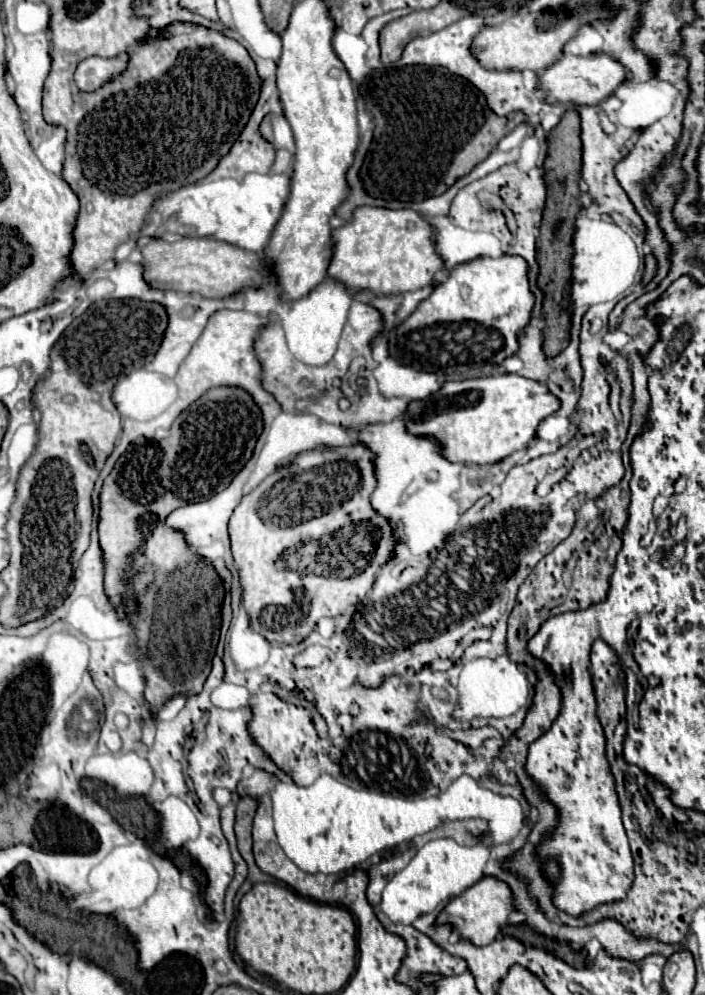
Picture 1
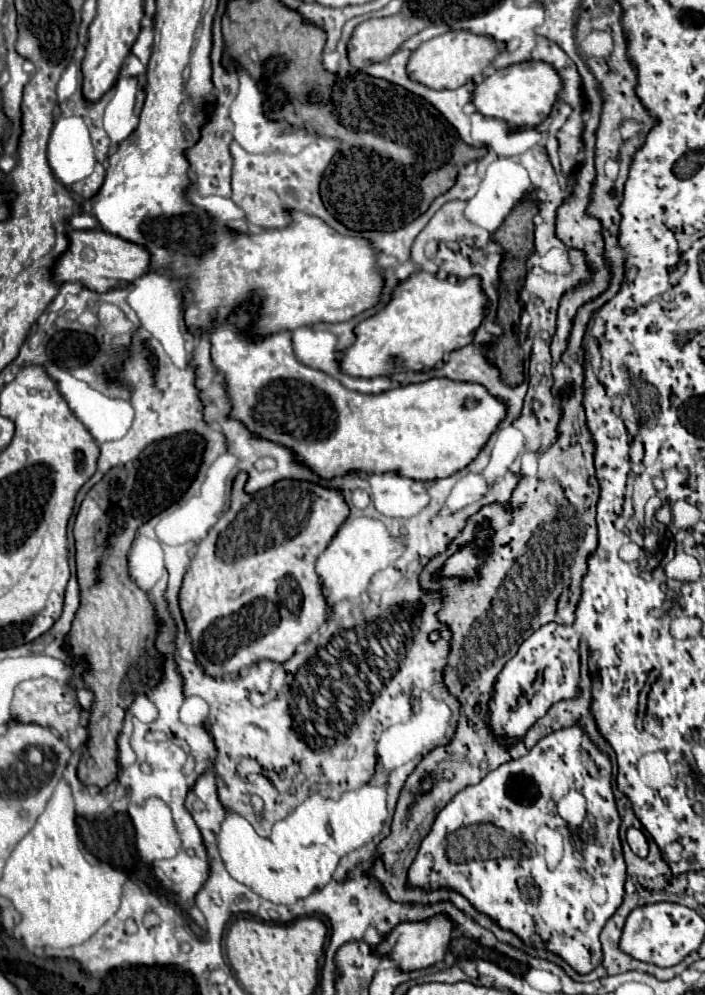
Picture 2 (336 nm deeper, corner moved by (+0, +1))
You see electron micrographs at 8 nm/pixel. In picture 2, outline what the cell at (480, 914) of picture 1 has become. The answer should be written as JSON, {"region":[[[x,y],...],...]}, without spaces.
{"region":[[[435,914],[421,922],[403,922],[393,932],[387,934],[387,944],[379,944],[377,950],[393,958],[399,964],[399,968],[407,972],[427,968],[445,960],[445,954],[449,952],[451,946],[453,930],[455,930],[455,922],[447,914]]]}

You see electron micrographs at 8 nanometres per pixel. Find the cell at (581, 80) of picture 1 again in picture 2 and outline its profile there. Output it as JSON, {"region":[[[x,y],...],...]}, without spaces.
{"region":[[[529,60],[529,62],[521,62],[509,68],[497,70],[495,74],[477,82],[473,104],[477,112],[481,112],[483,116],[507,120],[513,130],[533,128],[549,116],[561,90],[563,90],[563,80],[551,64]]]}

